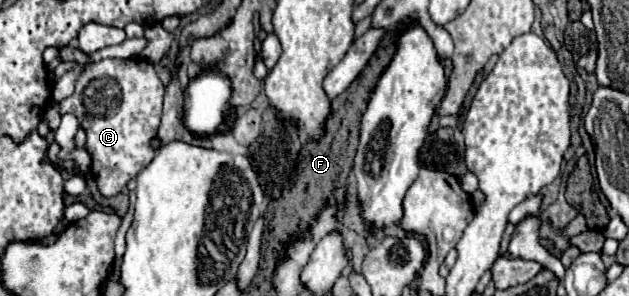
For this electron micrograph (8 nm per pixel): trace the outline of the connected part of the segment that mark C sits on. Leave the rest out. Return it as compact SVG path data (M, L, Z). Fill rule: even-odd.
M104 58L100 62L92 62L86 70L78 76L74 94L60 102L60 112L74 114L82 128L86 130L86 150L92 156L92 172L96 174L96 184L102 196L116 196L126 188L130 178L134 178L142 168L146 168L152 158L154 150L150 148L150 140L156 136L160 126L162 114L162 98L164 98L164 84L158 78L154 66L140 58L118 60L118 58Z

